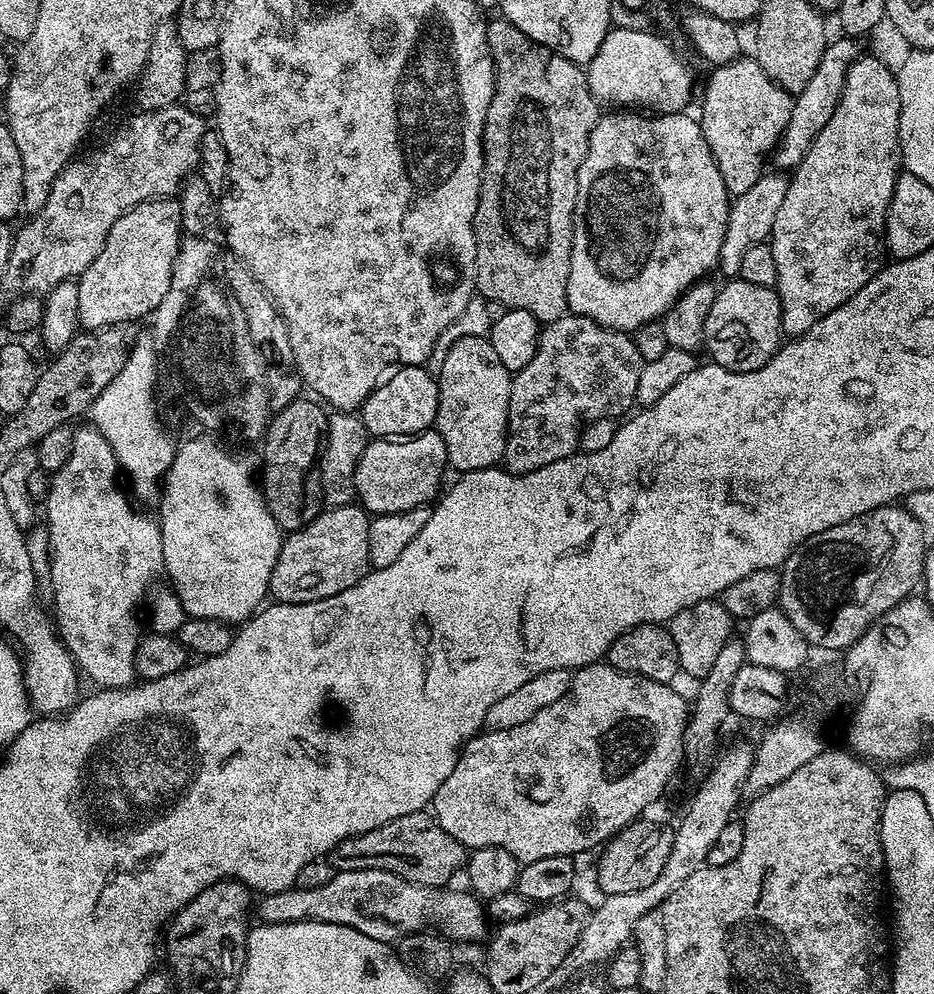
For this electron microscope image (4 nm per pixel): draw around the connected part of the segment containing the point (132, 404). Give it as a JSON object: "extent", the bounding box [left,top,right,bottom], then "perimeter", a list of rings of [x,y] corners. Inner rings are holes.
{"extent":[90,335,176,505],"perimeter":[[[151,335],[137,339],[128,350],[128,357],[114,377],[114,382],[94,398],[90,409],[91,427],[96,428],[110,442],[116,455],[120,471],[132,483],[130,492],[141,505],[159,505],[164,478],[168,468],[176,457],[176,448],[172,440],[160,429],[156,421],[156,379],[160,376],[162,356]]]}

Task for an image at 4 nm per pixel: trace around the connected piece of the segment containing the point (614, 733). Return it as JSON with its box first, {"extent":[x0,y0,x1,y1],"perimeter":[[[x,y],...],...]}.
{"extent":[430,662,690,865],"perimeter":[[[606,662],[587,664],[585,668],[575,669],[570,690],[562,694],[558,702],[546,706],[546,710],[538,710],[530,722],[522,722],[522,726],[514,726],[510,730],[484,730],[467,741],[460,750],[454,770],[450,770],[446,782],[438,786],[438,794],[430,805],[431,811],[442,830],[446,830],[446,834],[464,845],[465,849],[498,846],[509,852],[521,865],[538,862],[538,858],[543,856],[575,857],[576,852],[584,852],[587,848],[599,849],[626,825],[641,819],[647,813],[644,811],[667,790],[672,775],[680,768],[680,759],[685,759],[684,731],[688,725],[690,704],[689,701],[684,701],[682,693],[675,692],[674,689],[672,684],[654,682],[645,676],[634,676],[631,672],[619,672]]]}

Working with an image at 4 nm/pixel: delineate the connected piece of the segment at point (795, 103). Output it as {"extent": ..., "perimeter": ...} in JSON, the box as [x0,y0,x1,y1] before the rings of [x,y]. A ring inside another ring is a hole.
{"extent":[774,35,862,170],"perimeter":[[[841,35],[840,40],[833,39],[824,48],[822,62],[818,62],[818,70],[814,70],[814,75],[810,77],[810,82],[802,91],[795,93],[790,110],[790,122],[786,122],[784,133],[778,143],[774,153],[775,167],[780,170],[794,170],[806,158],[806,150],[818,138],[822,126],[830,122],[834,110],[838,110],[838,102],[842,98],[842,90],[846,86],[848,71],[854,61],[862,55],[859,39]]]}

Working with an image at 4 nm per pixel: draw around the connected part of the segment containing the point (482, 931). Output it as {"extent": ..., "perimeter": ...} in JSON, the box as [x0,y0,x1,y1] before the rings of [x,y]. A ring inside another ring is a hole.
{"extent":[258,870,490,944],"perimeter":[[[346,870],[332,874],[325,884],[316,884],[313,888],[300,887],[261,895],[258,900],[259,919],[266,924],[317,920],[350,926],[358,930],[358,934],[366,934],[366,938],[374,938],[383,944],[392,944],[412,932],[425,930],[439,932],[452,942],[461,940],[464,944],[476,944],[490,932],[490,917],[485,905],[481,897],[471,891],[455,892],[452,886],[422,886],[386,870]]]}

